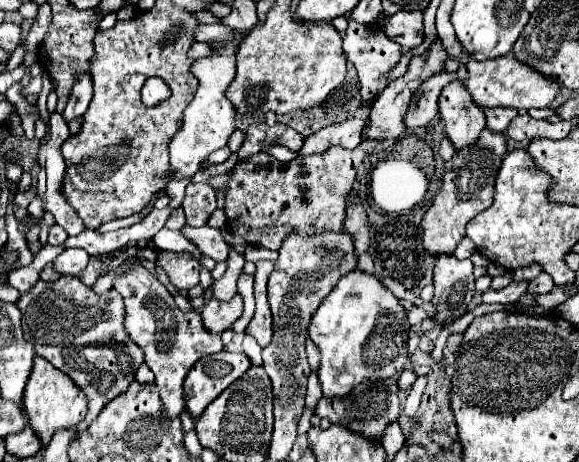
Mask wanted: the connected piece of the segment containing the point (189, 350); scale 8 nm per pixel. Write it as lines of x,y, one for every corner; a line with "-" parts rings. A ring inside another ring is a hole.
135,267
127,271
123,277
115,281
115,289
125,299
125,329
129,337
137,341
137,345
145,351
145,363
155,373
155,385
159,387
161,401
169,417
177,417
185,407
183,381
189,369
211,353
223,351
223,341
219,333
211,333
205,329
201,315
197,311
183,313
173,301
173,295
161,285
145,267
-
143,331
149,333
151,339
143,339

